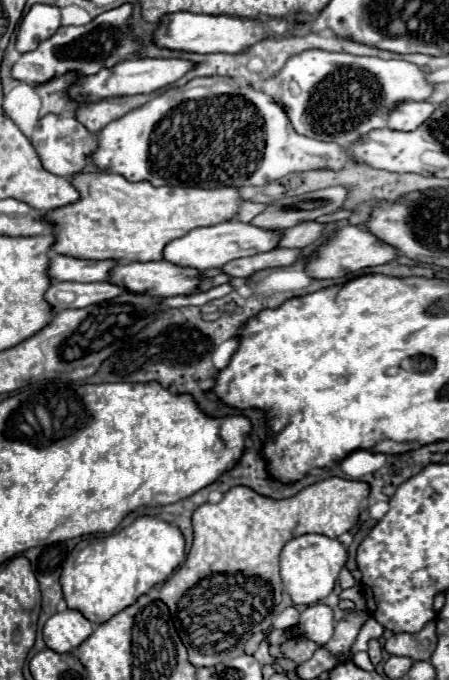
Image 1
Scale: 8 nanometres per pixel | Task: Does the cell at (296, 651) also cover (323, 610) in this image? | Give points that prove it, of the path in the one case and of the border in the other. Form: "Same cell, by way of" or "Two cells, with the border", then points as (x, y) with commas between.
Two cells, with the border (280, 647), (287, 639), (298, 636), (307, 637), (307, 639), (311, 639), (311, 641), (318, 643), (321, 647)

